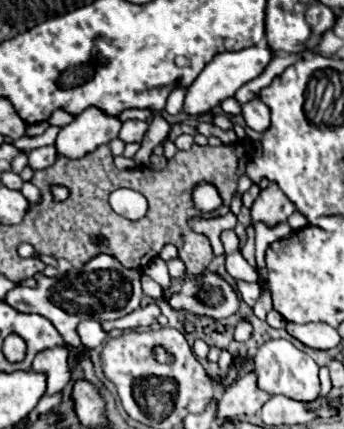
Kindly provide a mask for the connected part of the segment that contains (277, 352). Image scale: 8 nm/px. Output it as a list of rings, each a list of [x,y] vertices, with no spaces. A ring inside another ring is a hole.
[[[272,339],[258,347],[254,355],[254,373],[258,375],[258,387],[272,395],[286,395],[296,401],[314,401],[320,395],[316,361],[286,339]]]

